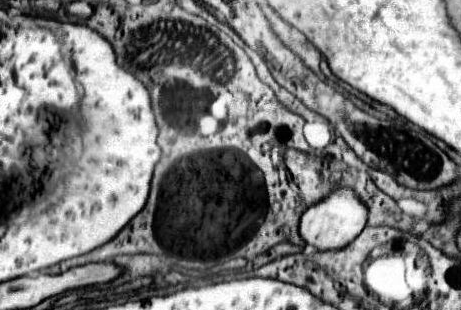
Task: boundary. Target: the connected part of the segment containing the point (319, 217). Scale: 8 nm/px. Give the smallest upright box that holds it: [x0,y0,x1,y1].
[299,188,367,250]

